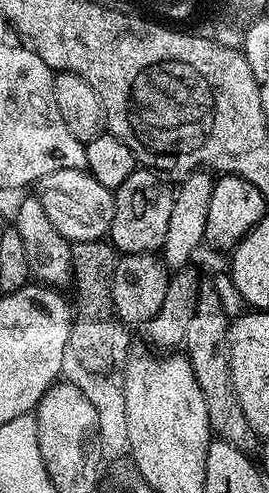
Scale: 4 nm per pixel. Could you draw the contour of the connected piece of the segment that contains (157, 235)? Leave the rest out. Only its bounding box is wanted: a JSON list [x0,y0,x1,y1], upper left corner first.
[108,167,174,255]

